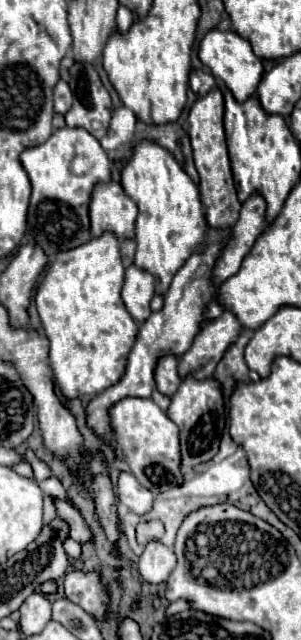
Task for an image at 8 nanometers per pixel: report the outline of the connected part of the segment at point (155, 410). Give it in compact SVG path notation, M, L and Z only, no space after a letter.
M124 398L110 408L114 440L124 454L136 480L150 492L160 492L160 486L180 486L184 476L180 472L180 438L178 426L158 408L152 398Z

